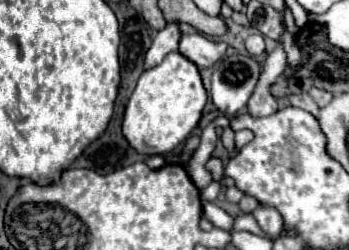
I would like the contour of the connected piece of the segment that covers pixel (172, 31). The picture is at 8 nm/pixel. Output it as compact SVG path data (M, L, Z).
M172 23L172 25L164 27L162 31L158 31L152 41L152 47L148 49L148 53L144 57L144 69L152 69L152 67L160 65L168 53L178 49L178 41L180 41L178 25Z

